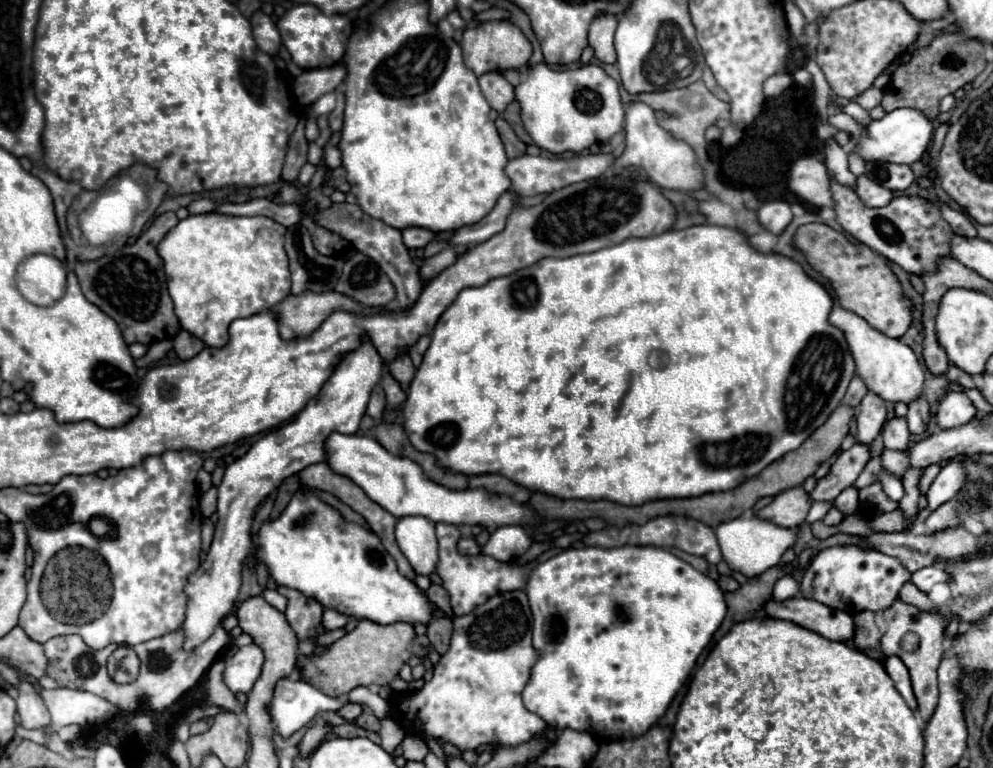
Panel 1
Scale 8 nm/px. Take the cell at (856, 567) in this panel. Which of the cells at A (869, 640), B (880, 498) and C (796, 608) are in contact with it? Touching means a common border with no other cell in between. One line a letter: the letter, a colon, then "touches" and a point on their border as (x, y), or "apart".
A: touches (863, 611)
B: apart
C: touches (825, 605)

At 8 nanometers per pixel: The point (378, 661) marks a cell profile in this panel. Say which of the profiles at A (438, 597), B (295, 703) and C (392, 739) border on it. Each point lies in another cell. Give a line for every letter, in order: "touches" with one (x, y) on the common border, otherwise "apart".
A: apart
B: touches (324, 692)
C: apart

